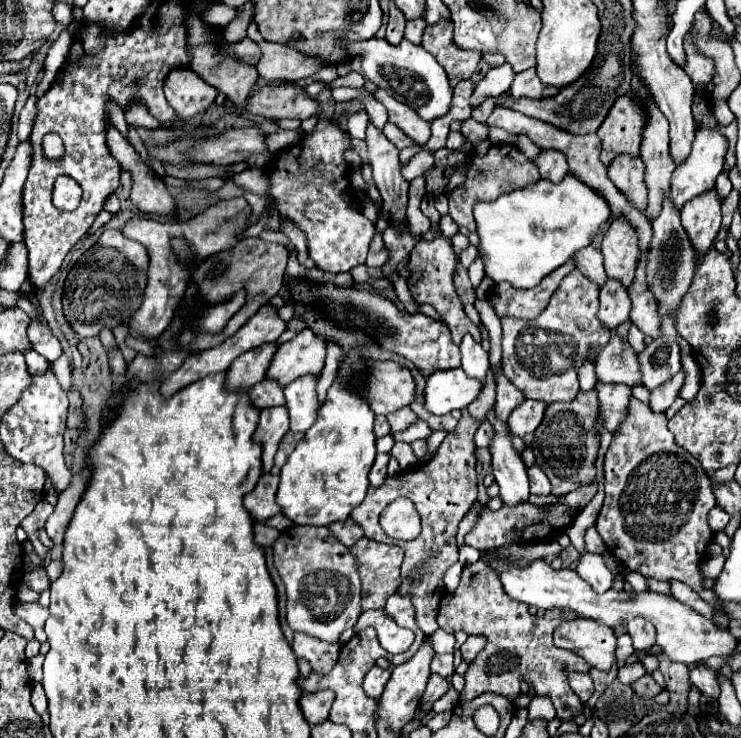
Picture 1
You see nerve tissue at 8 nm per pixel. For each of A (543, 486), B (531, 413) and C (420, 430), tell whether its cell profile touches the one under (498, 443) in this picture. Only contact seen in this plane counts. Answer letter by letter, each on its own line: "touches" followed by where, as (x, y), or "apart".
A: touches (528, 480)
B: touches (507, 427)
C: apart

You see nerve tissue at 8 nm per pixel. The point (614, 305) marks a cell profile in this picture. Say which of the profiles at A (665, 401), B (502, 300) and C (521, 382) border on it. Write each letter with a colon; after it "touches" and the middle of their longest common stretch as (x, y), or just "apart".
A: apart
B: apart
C: touches (598, 310)

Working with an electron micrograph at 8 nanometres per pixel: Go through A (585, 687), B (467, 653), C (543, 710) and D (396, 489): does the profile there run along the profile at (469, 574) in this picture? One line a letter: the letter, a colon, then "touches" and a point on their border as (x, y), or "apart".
A: touches (572, 688)
B: touches (481, 649)
C: touches (550, 701)
D: touches (438, 610)

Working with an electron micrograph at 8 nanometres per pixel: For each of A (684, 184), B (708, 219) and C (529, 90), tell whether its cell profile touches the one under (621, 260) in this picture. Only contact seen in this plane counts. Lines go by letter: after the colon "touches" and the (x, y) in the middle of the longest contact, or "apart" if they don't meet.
A: apart
B: apart
C: apart

